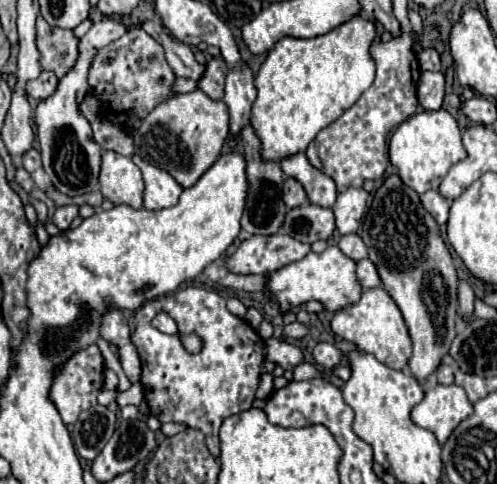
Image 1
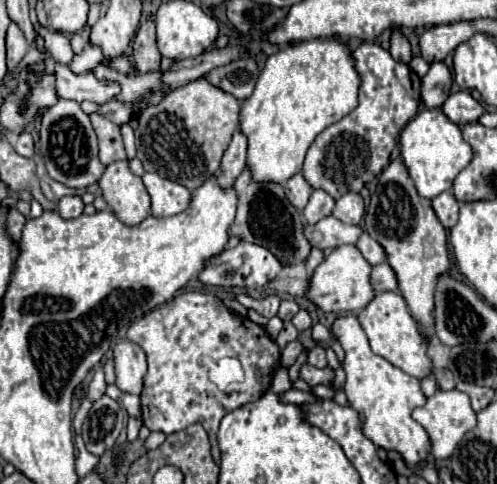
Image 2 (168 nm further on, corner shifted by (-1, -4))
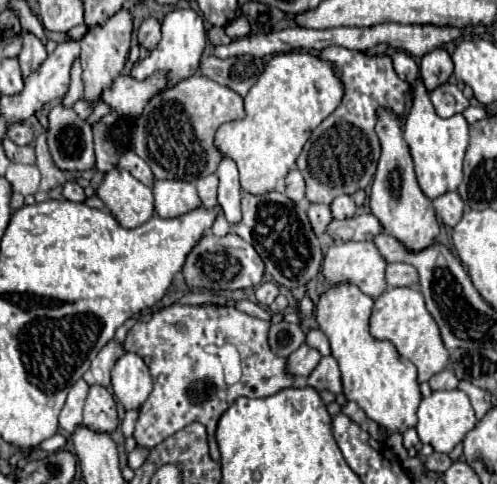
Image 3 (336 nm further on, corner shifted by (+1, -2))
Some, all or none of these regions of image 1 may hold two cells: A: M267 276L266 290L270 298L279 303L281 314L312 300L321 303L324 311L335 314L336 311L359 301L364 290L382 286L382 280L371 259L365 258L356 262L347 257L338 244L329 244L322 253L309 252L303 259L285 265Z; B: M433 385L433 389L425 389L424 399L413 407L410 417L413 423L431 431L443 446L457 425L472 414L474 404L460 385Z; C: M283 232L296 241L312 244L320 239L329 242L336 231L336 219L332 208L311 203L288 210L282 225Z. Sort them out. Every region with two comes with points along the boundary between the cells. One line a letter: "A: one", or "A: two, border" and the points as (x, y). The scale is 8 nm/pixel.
A: two, border (357, 262), (355, 270), (356, 279), (364, 289)
B: one
C: one

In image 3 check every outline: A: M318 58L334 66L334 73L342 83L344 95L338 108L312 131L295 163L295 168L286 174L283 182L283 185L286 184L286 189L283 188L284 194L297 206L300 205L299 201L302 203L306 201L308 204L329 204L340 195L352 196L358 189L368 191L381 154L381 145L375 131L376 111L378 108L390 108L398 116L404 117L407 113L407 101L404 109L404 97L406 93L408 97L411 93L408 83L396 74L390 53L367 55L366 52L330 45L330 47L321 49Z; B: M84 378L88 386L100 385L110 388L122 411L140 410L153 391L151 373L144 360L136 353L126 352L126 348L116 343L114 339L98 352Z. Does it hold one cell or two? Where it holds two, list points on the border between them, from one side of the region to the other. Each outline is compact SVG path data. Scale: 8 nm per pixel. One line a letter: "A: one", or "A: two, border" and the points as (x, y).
A: two, border (295, 168), (303, 177), (305, 200)
B: two, border (126, 353), (115, 362), (111, 370), (110, 387)

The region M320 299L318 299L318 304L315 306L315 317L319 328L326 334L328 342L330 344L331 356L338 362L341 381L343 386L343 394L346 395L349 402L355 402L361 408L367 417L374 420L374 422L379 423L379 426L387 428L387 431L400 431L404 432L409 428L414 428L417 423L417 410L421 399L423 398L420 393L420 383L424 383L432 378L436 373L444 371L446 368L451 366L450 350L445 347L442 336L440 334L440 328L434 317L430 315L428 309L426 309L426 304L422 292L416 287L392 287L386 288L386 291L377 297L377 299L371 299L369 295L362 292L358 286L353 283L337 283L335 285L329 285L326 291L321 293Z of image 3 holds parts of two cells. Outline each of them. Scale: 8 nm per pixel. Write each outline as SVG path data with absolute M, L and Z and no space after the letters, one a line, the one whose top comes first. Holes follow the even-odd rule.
M347 282L329 285L321 294L314 315L319 328L326 334L331 356L338 362L345 397L349 402L357 403L368 418L389 432L414 428L419 403L423 398L416 366L402 357L390 340L372 336L370 317L375 299Z
M392 287L374 300L370 317L370 332L376 339L386 339L395 345L398 353L416 366L418 384L451 366L450 350L445 347L440 328L430 315L422 292L416 287Z

